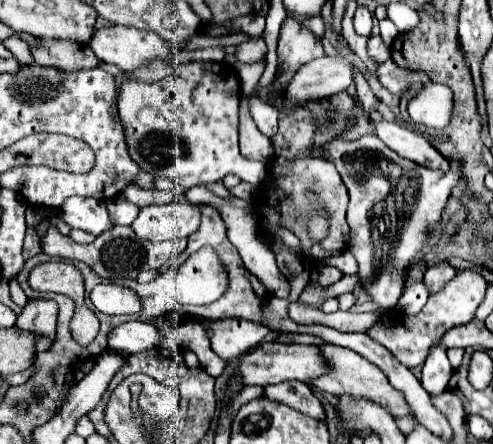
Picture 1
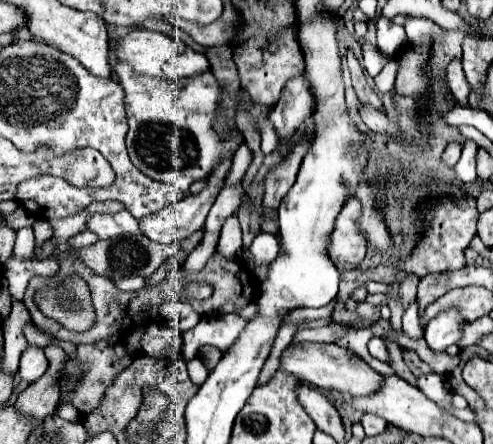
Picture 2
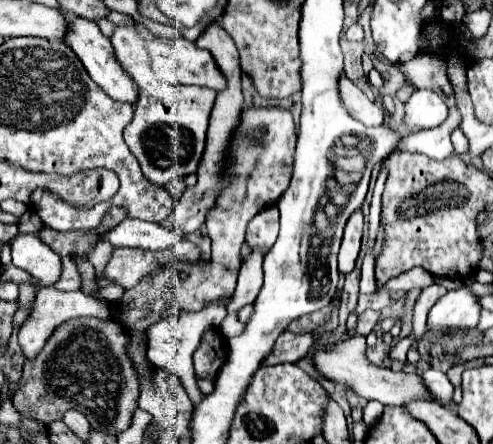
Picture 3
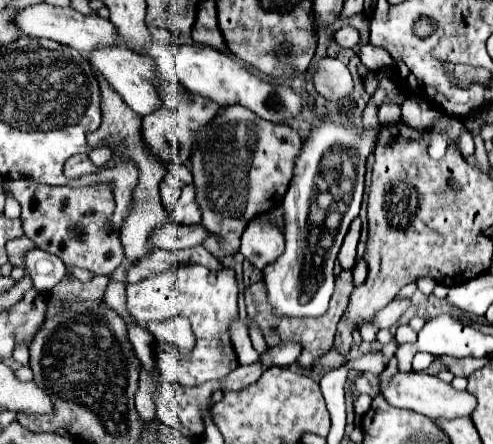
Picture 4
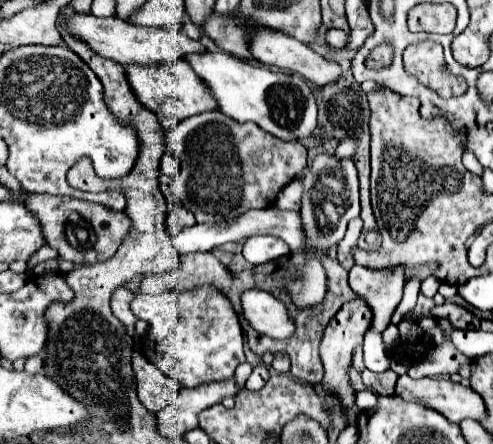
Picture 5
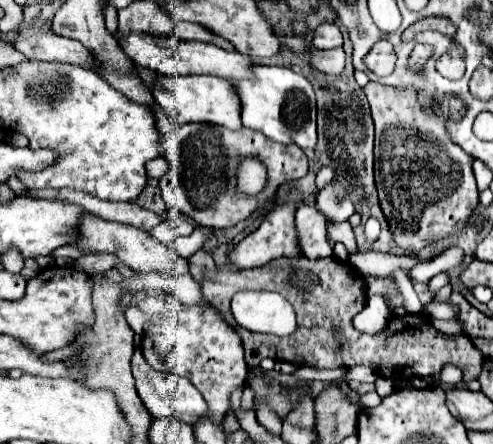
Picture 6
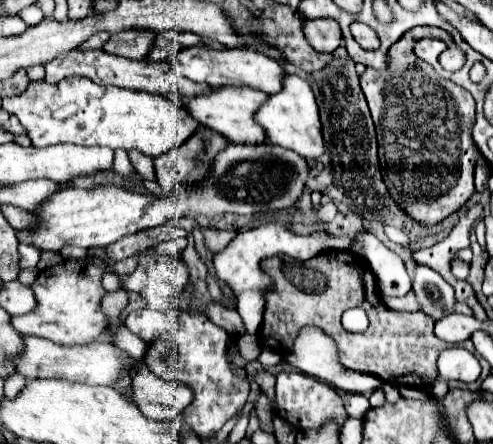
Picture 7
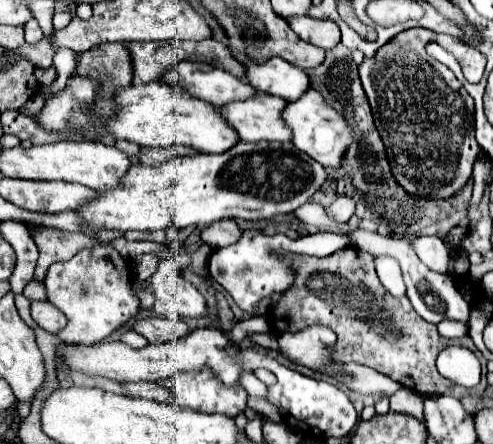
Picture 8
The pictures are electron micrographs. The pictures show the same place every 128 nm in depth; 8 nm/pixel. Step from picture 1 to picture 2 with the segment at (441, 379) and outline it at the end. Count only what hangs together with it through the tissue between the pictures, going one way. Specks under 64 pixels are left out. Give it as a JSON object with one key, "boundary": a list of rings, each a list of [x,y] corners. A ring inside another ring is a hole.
{"boundary":[[[456,310],[440,312],[440,316],[430,320],[424,332],[430,350],[446,352],[448,346],[456,344],[456,340],[460,338],[460,324],[464,324],[464,320],[460,320],[460,314]]]}

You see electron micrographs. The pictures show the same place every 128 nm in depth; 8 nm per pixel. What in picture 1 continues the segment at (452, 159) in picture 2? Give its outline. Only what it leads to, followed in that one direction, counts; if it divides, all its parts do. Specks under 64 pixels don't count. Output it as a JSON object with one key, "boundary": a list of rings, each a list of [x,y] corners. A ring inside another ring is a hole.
{"boundary":[[[378,122],[374,132],[390,150],[400,154],[406,160],[412,160],[430,170],[450,170],[450,162],[426,140],[426,136],[396,124],[396,122]]]}

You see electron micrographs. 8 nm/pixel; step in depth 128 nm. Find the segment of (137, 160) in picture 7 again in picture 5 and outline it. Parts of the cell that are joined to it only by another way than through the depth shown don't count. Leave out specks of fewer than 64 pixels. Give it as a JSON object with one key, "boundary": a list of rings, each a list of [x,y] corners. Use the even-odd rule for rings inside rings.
{"boundary":[[[166,152],[164,156],[162,156],[162,164],[160,164],[162,168],[162,174],[166,174],[166,176],[170,176],[170,178],[174,178],[176,174],[178,174],[178,162],[176,162],[176,158],[170,154],[170,152]]]}

